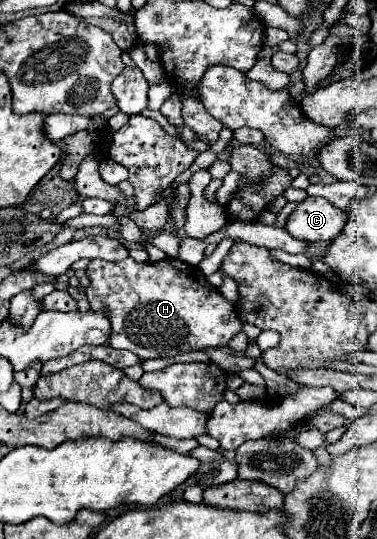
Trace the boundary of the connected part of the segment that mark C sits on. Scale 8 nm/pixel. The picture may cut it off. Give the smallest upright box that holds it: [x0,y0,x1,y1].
[285,197,347,241]

